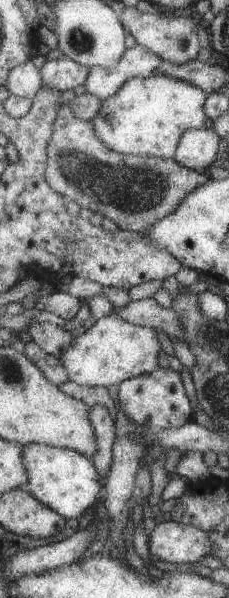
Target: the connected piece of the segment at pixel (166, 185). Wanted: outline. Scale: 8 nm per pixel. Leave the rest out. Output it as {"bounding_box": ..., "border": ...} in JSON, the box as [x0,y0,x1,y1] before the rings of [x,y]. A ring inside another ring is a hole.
{"bounding_box":[46,104,210,232],"border":[[[71,104],[59,110],[54,123],[54,135],[48,145],[48,167],[46,176],[51,187],[65,197],[75,201],[80,207],[111,219],[117,227],[132,232],[149,232],[154,224],[177,211],[190,193],[206,184],[210,177],[203,171],[189,169],[175,158],[157,156],[136,156],[122,154],[111,149],[97,134],[93,121],[88,122],[76,116]]]}

